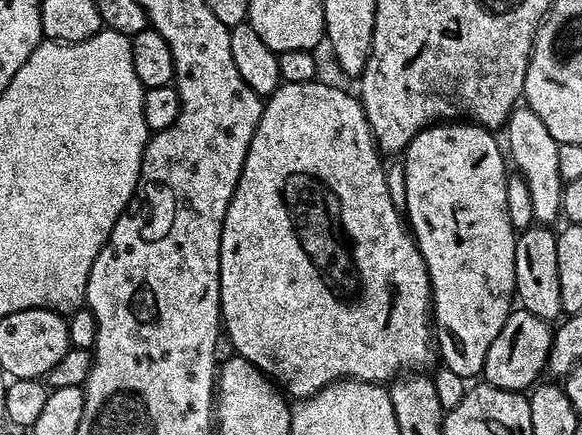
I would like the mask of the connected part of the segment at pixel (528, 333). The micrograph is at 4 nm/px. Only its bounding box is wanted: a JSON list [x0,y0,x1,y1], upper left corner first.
[481,308,552,391]

